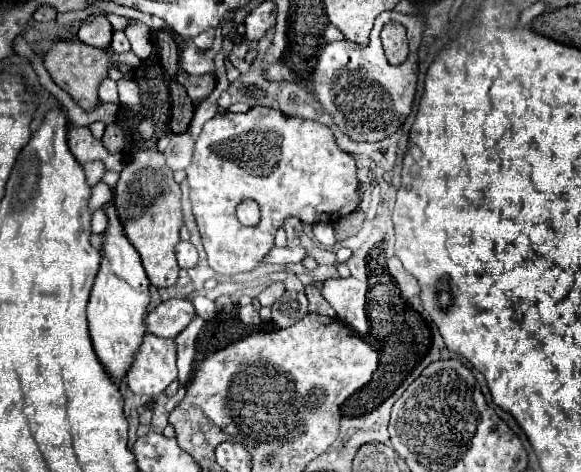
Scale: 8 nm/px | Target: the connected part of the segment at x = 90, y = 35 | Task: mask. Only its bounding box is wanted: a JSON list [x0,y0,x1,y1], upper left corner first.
[77,16,113,48]

